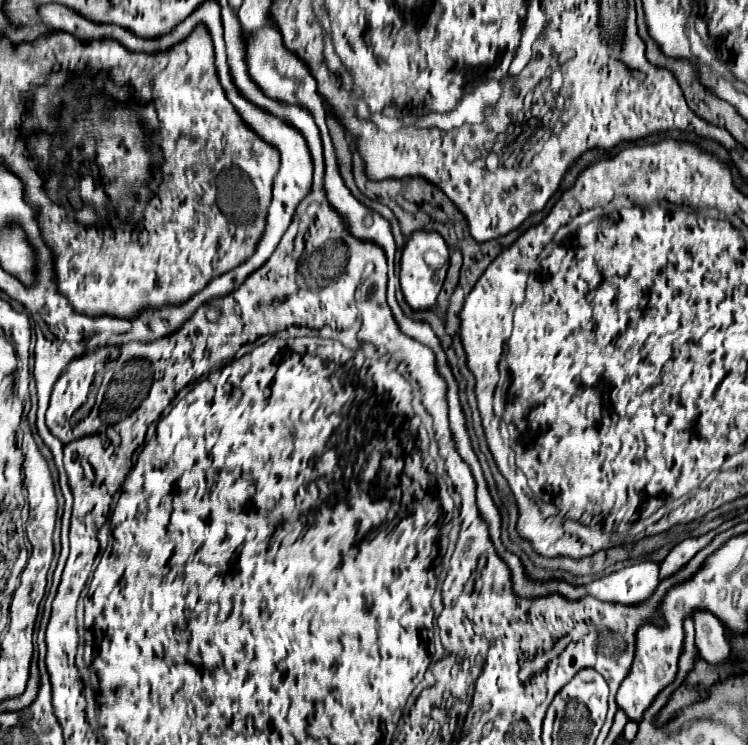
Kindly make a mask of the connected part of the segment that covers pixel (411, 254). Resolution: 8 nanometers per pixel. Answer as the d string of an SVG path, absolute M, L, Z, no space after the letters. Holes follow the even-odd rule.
M416 230L410 234L404 252L402 252L402 262L400 262L400 286L404 292L406 302L414 308L414 310L424 310L424 308L432 308L436 306L436 296L442 288L442 282L446 278L446 270L448 270L448 256L450 256L450 248L446 244L446 240L442 238L442 234L432 232L432 230ZM428 252L436 252L442 260L440 266L432 266L426 262L426 254Z

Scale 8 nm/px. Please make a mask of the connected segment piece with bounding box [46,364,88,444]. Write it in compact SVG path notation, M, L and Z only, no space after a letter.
M70 366L64 370L64 376L56 382L56 388L52 390L50 406L46 412L46 424L50 432L60 438L64 444L70 442L70 418L80 406L84 406L88 400L88 376L80 372L80 368Z

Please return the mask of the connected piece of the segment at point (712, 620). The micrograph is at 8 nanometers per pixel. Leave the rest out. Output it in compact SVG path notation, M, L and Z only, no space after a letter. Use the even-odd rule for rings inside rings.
M696 610L692 614L692 620L694 620L694 628L696 628L696 648L701 658L704 658L709 664L715 664L710 661L726 660L730 646L728 646L726 628L724 628L722 620L718 620L718 616L714 616L708 610ZM713 654L718 654L718 657L713 657Z

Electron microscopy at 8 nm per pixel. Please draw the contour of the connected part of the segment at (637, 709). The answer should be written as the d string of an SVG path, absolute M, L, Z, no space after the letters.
M628 672L622 680L616 704L628 718L640 722L644 708L656 698L656 694L674 680L676 672Z

